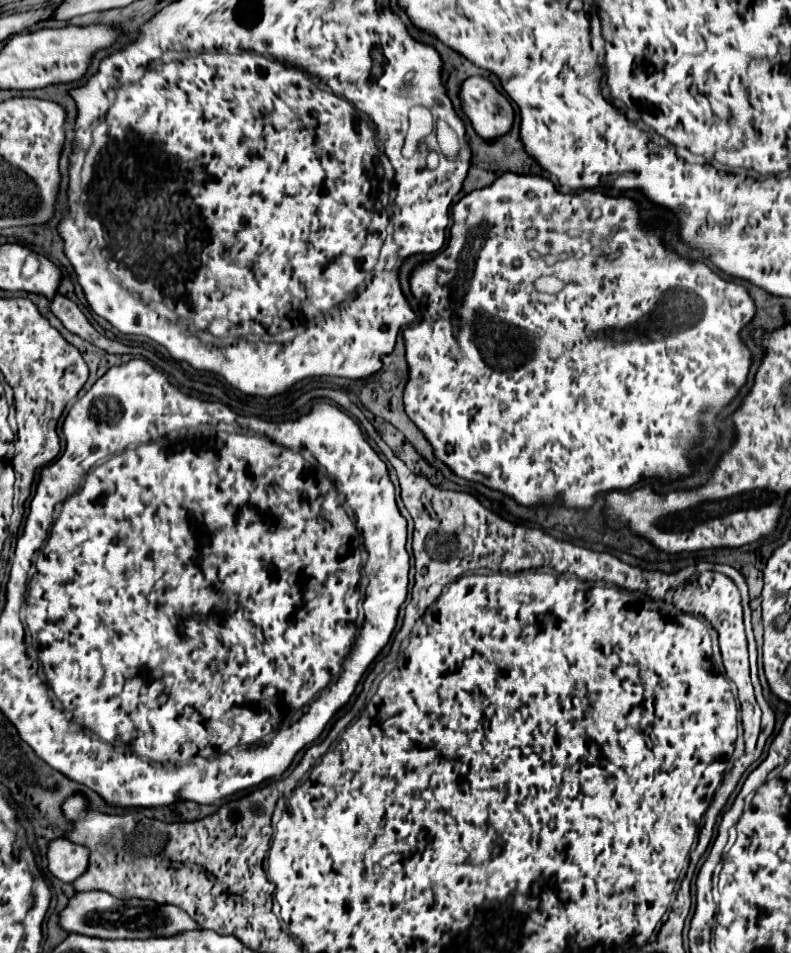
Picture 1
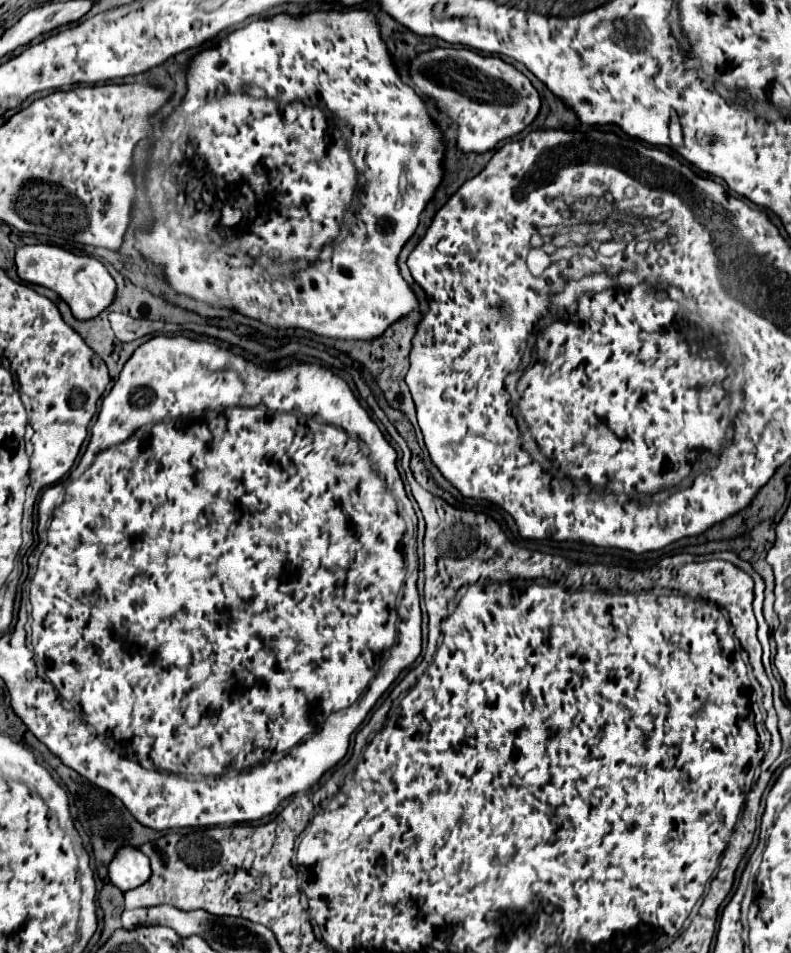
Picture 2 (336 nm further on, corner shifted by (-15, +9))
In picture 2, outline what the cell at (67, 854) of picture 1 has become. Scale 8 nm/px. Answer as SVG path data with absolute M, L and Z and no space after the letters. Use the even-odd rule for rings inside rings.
M135 847L119 849L109 863L109 877L111 883L117 885L123 893L147 883L147 879L151 877L151 865L147 855L143 855Z

